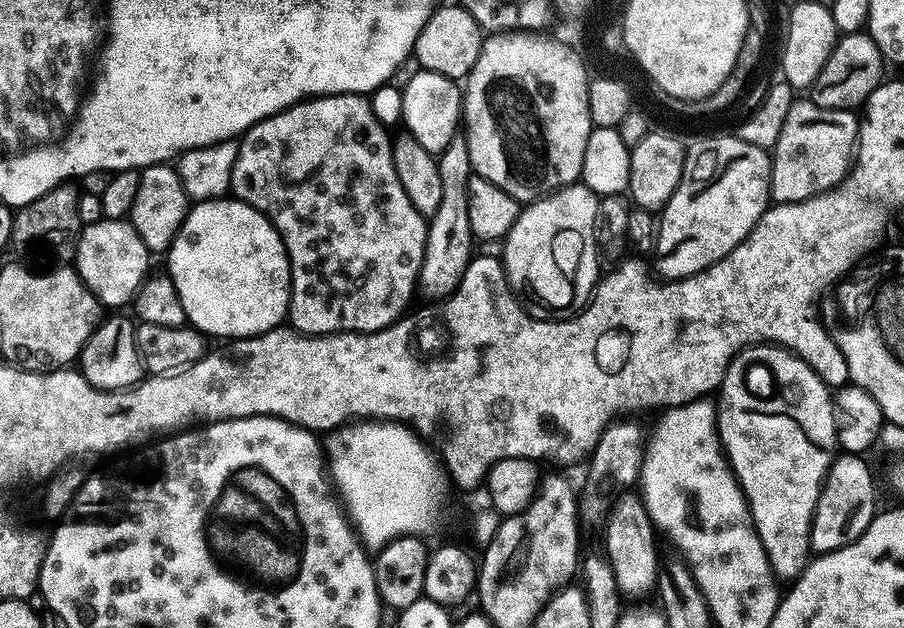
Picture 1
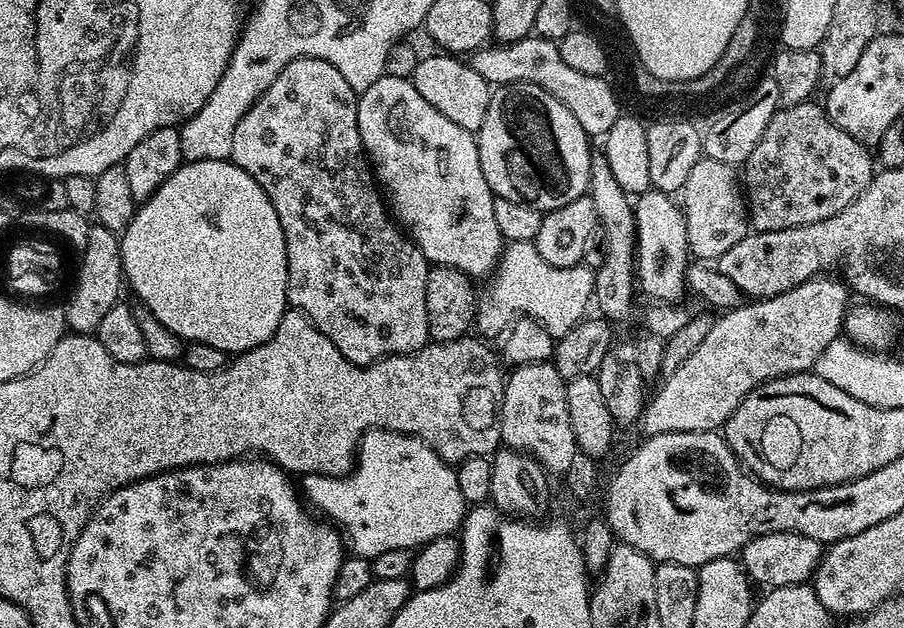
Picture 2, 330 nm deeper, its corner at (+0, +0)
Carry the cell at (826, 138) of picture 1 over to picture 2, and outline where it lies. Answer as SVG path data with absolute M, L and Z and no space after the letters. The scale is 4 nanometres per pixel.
M823 103L780 108L758 138L754 154L742 166L751 227L757 232L786 230L834 218L870 186L874 156L868 152L869 145L834 126Z

